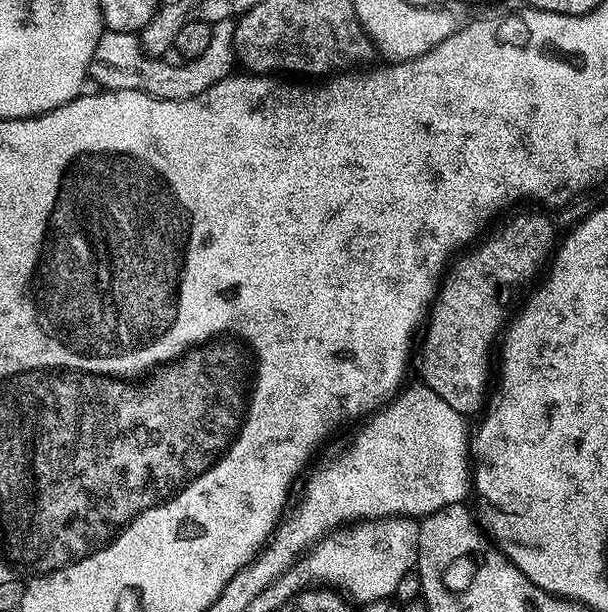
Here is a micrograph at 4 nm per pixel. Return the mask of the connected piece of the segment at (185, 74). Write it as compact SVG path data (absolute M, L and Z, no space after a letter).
M225 19L222 23L212 24L211 45L203 52L203 57L195 57L188 61L178 62L178 67L170 71L153 71L149 63L141 67L145 75L121 75L117 76L117 42L119 36L116 31L102 30L101 40L93 54L93 62L89 64L89 75L101 82L105 89L119 91L145 91L148 95L154 95L157 99L190 99L223 81L234 70L235 48L233 46L233 33L235 23L233 19Z

